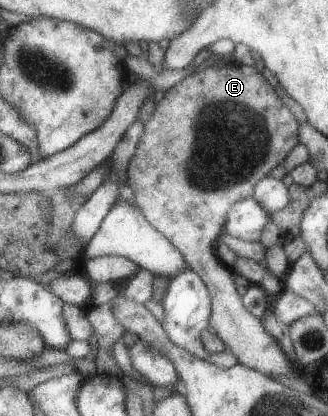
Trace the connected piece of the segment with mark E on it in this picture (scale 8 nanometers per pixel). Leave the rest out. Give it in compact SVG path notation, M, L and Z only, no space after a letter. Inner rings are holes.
M229 62L228 65L219 63L217 66L213 65L205 68L196 67L192 70L194 71L193 74L191 72L191 75L189 74L189 76L182 79L180 83L177 83L167 92L166 97L158 104L158 109L154 117L149 120L149 122L146 122L145 136L139 145L138 155L133 159L130 166L129 184L135 189L137 203L143 209L143 212L145 212L147 218L149 218L161 232L164 232L173 241L173 244L183 252L190 268L197 271L197 274L208 288L212 302L209 328L215 331L215 334L224 342L228 354L233 354L237 357L238 362L243 366L261 371L263 374L300 378L300 374L302 374L301 366L298 367L292 364L287 358L287 355L283 352L282 346L278 343L278 340L265 330L261 320L253 316L247 308L244 308L242 296L239 295L237 286L233 281L236 275L235 271L223 263L217 253L220 234L225 231L229 210L231 210L236 202L253 197L254 190L260 180L266 177L272 168L282 164L289 152L291 152L291 149L300 142L300 122L297 121L297 118L291 113L287 105L281 101L281 98L277 96L274 86L269 84L269 81L263 77L263 73L256 69L255 66L243 65L239 62Z

